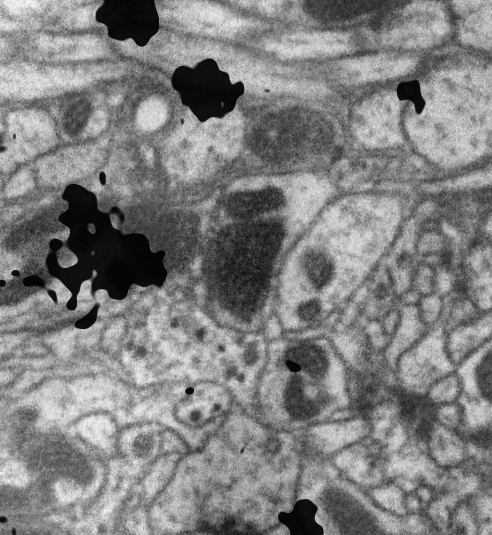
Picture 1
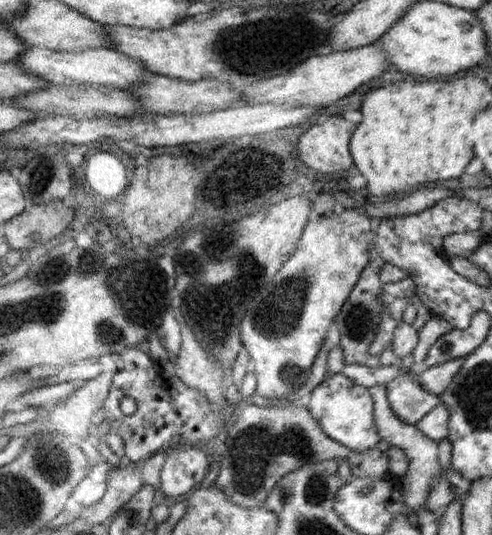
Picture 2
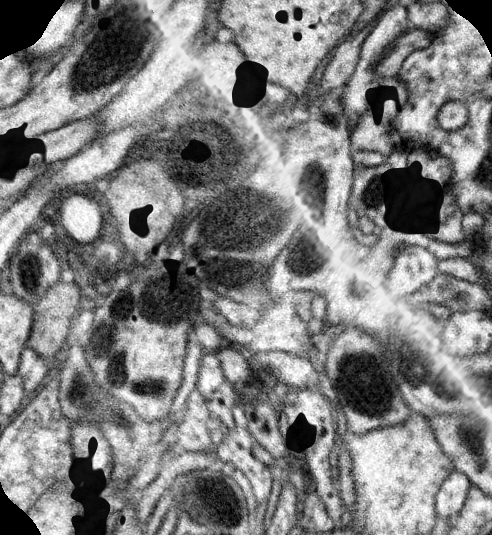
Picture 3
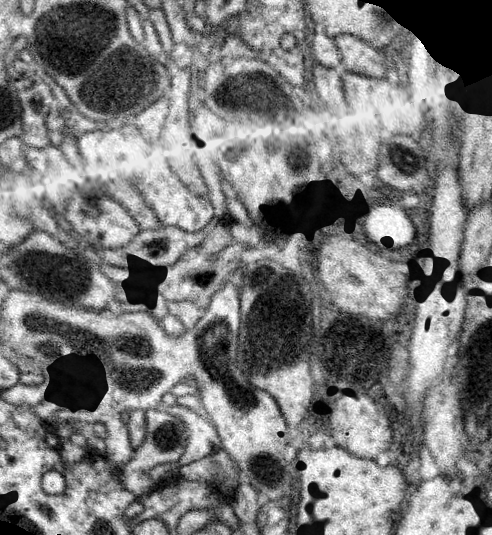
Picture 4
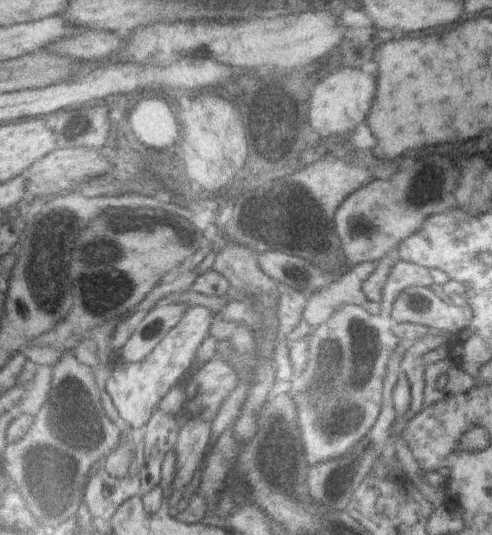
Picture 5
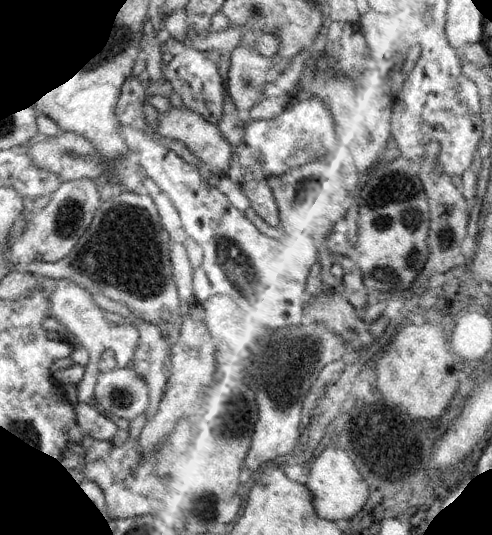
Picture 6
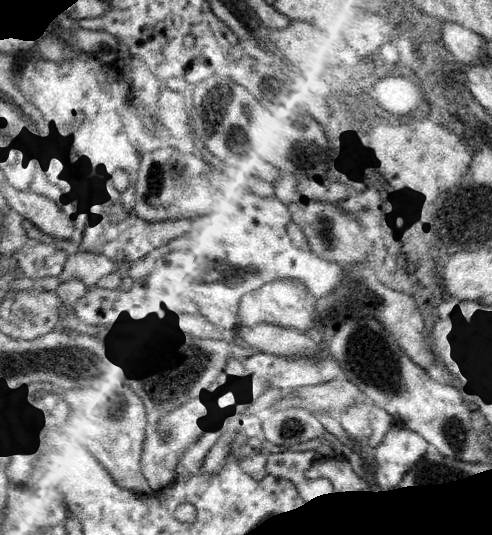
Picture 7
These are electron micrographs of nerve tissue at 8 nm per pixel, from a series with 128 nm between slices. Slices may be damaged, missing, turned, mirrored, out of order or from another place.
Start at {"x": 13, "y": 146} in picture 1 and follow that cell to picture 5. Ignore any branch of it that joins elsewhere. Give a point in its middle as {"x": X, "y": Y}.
{"x": 19, "y": 144}

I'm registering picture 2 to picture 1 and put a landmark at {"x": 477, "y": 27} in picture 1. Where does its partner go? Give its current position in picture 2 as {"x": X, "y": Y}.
{"x": 436, "y": 53}

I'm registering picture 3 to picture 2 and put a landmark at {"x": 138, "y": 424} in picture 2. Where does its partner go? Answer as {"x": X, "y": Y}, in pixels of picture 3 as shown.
{"x": 253, "y": 422}

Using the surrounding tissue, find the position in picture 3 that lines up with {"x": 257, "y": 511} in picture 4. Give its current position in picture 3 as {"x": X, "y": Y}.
{"x": 360, "y": 74}

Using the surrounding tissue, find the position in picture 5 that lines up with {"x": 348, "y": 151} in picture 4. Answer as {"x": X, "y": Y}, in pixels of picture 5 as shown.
{"x": 78, "y": 180}

